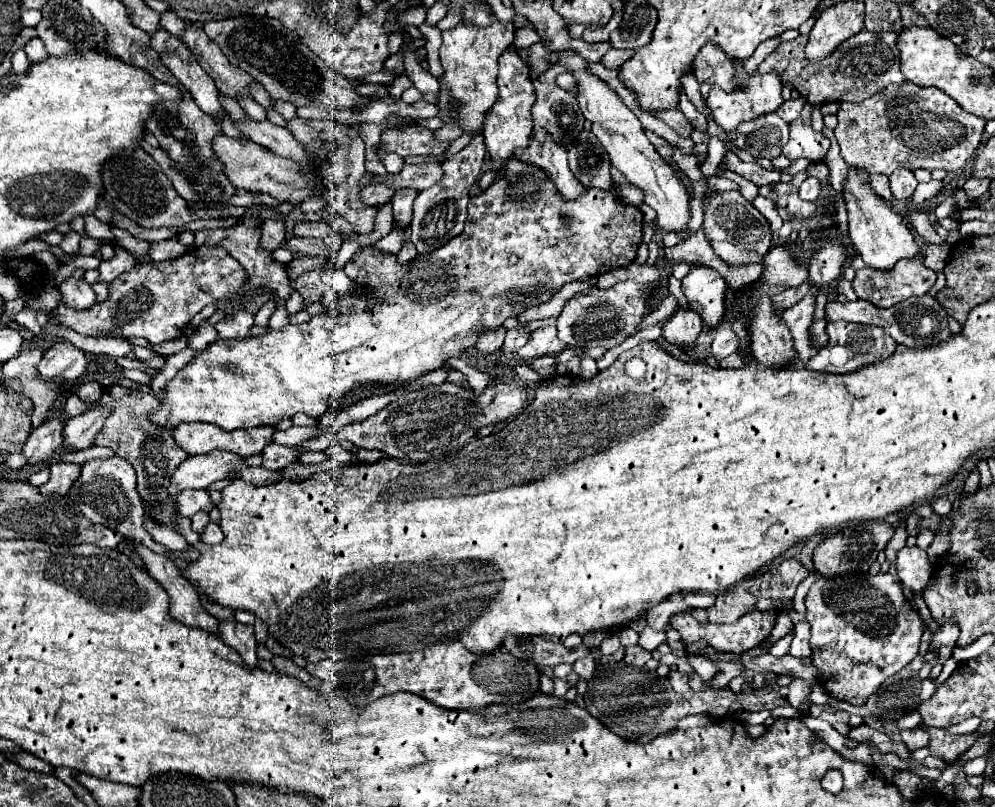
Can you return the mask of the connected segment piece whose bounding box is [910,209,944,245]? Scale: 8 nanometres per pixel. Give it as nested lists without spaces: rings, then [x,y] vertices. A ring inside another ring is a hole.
[[[914,209],[914,211],[910,213],[910,225],[912,225],[912,229],[914,229],[920,237],[928,239],[928,243],[934,243],[934,245],[942,245],[942,243],[944,243],[944,241],[938,237],[938,233],[934,231],[934,225],[932,225],[930,215],[928,215],[926,211]]]

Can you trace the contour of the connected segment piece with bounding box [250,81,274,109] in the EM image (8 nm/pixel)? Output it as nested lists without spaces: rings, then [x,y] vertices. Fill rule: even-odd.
[[[256,81],[250,86],[250,96],[265,109],[274,108],[271,97],[264,87]]]

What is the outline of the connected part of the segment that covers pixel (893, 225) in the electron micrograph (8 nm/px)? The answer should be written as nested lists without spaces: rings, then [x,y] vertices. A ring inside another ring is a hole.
[[[848,167],[848,177],[844,179],[844,203],[848,211],[848,231],[850,241],[856,251],[860,251],[866,265],[874,269],[892,269],[896,261],[914,257],[916,255],[916,239],[908,231],[906,223],[902,223],[902,217],[892,211],[892,203],[878,197],[876,191],[870,187],[868,171],[864,169],[852,169]]]

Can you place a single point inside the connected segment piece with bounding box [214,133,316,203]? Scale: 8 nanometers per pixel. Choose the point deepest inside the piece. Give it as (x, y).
(249, 166)

